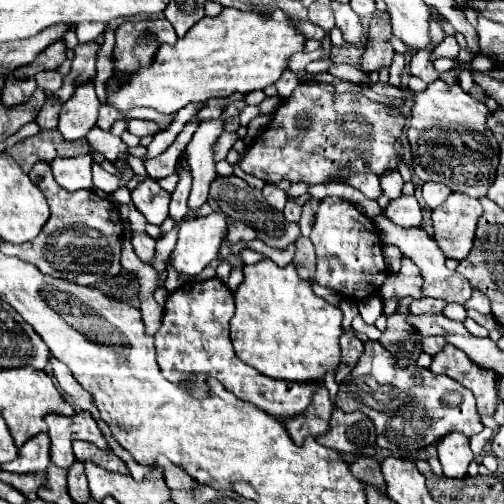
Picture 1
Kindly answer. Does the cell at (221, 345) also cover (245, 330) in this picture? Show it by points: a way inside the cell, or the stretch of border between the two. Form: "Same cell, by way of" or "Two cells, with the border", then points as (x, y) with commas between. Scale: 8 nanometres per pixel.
Two cells, with the border (234, 291), (236, 310), (230, 321), (230, 339), (233, 343), (234, 351), (241, 359), (241, 362), (255, 368), (263, 376), (273, 378)

